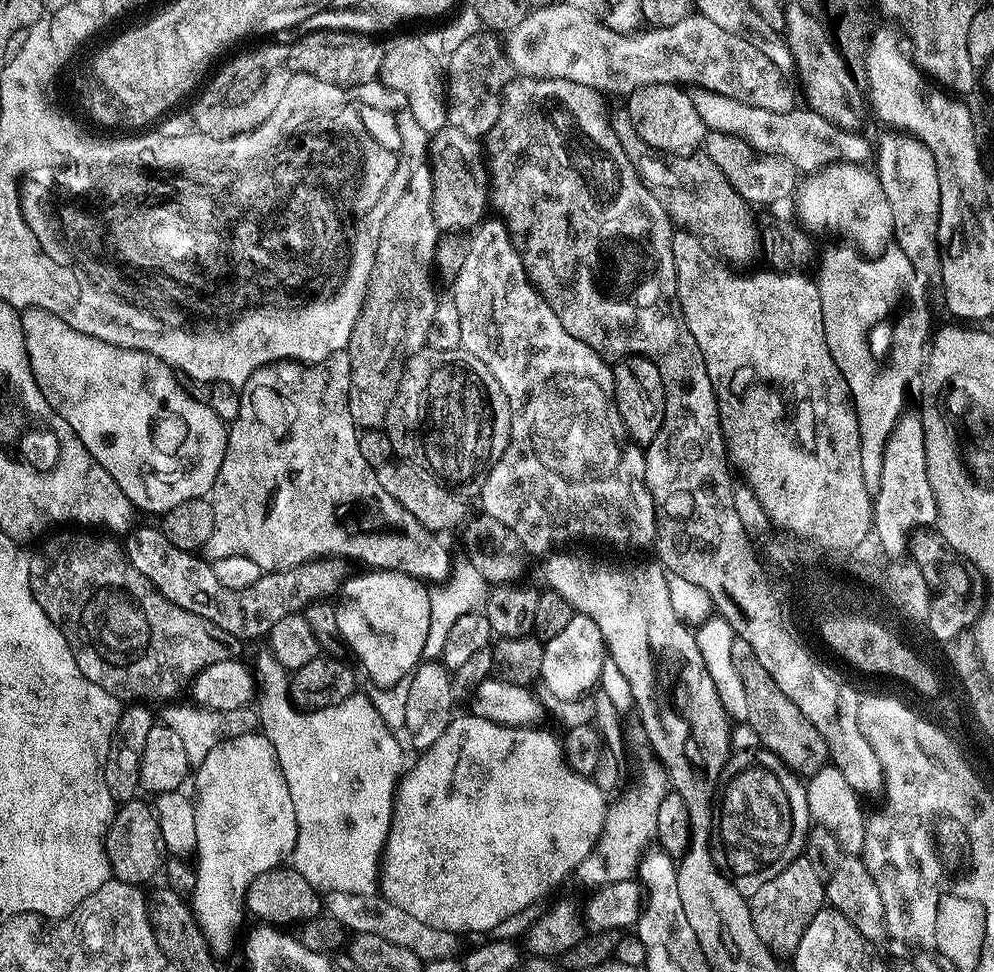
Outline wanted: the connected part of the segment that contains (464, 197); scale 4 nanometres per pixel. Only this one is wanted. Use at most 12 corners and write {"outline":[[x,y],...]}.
{"outline":[[441,131],[430,152],[437,225],[475,229],[490,200],[487,165],[473,137]]}

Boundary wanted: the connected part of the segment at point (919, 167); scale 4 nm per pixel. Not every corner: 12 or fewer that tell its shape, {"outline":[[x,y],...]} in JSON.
{"outline":[[911,134],[876,146],[893,243],[923,281],[942,260],[933,152]]}

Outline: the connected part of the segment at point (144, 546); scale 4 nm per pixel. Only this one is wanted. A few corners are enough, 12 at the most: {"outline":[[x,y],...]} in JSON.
{"outline":[[159,527],[126,557],[174,606],[228,638],[339,593],[347,559],[317,558],[226,590],[207,559]]}

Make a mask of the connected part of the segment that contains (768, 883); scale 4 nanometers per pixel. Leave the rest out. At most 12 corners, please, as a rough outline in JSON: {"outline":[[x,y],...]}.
{"outline":[[797,858],[758,885],[748,912],[773,954],[795,952],[825,904]]}

